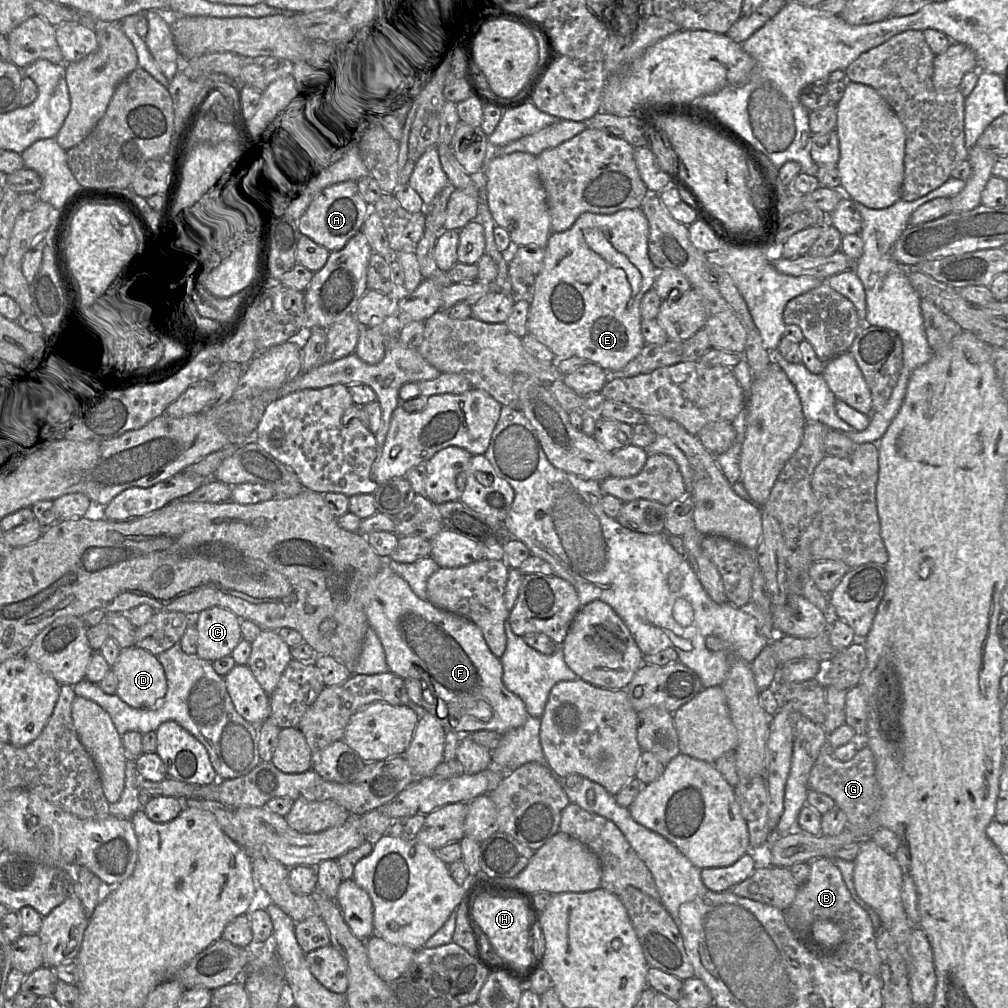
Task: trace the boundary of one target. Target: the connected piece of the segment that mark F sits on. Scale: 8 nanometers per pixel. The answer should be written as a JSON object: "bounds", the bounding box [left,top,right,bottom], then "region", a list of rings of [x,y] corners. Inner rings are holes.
{"bounds":[365,561,530,736],"region":[[[387,561],[384,562],[380,571],[370,581],[370,599],[365,607],[365,614],[368,620],[369,629],[372,629],[376,633],[382,644],[389,672],[403,679],[410,701],[421,706],[427,712],[435,716],[446,731],[453,731],[459,736],[469,735],[473,732],[482,730],[504,734],[510,729],[521,727],[530,717],[523,701],[504,686],[502,681],[503,668],[501,660],[489,649],[481,629],[468,619],[443,610],[428,600],[421,600],[414,594],[409,584],[391,570]]]}

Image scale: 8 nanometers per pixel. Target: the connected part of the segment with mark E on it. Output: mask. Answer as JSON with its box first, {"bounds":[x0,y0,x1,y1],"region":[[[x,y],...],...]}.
{"bounds":[527,209,658,374],"region":[[[622,209],[613,214],[595,214],[585,212],[581,214],[574,224],[566,231],[552,232],[545,247],[543,266],[536,275],[534,294],[530,302],[530,311],[527,321],[528,333],[535,336],[545,344],[557,359],[567,359],[572,356],[584,358],[596,363],[609,374],[621,371],[643,349],[646,342],[641,330],[641,302],[644,294],[653,288],[658,270],[651,262],[648,255],[649,223],[642,209]]]}

